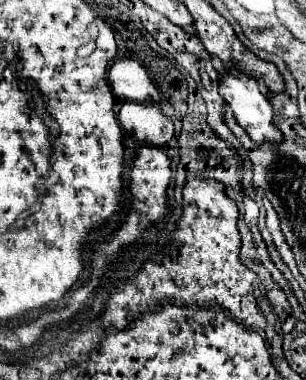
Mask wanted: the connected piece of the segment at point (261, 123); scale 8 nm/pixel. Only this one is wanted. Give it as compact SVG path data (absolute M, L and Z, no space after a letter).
M227 68L225 74L219 76L219 94L235 114L239 126L249 134L255 142L279 142L281 132L273 126L273 110L271 104L261 92L259 82L239 74L233 68Z

